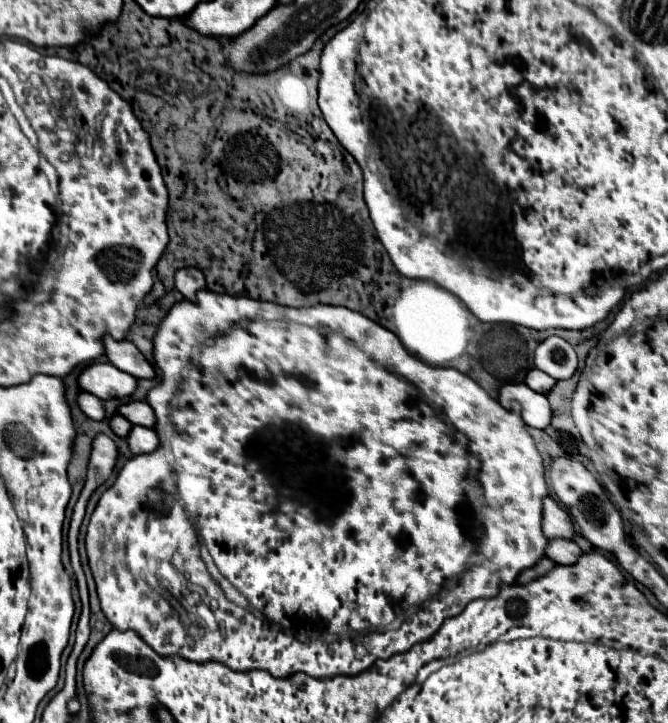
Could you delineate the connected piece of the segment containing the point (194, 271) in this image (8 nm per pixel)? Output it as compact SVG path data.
M187 267L179 269L175 273L175 287L183 293L185 299L195 301L195 293L199 289L205 289L205 275L199 267Z

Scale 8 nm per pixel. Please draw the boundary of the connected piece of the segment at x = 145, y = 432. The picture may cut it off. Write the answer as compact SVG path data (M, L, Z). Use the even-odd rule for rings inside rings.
M135 425L129 431L129 435L127 435L127 443L129 443L131 453L137 455L137 453L151 453L151 451L155 451L155 447L159 445L159 439L157 439L157 433L153 429Z

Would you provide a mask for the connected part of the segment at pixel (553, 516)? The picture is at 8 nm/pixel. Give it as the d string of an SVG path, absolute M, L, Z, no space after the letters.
M543 499L543 535L547 539L573 539L575 529L571 517L551 499Z

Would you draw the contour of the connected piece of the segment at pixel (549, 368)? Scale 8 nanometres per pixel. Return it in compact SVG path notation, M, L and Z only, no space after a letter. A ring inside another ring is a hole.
M547 337L535 349L535 367L553 379L571 379L577 369L577 353L565 339Z

